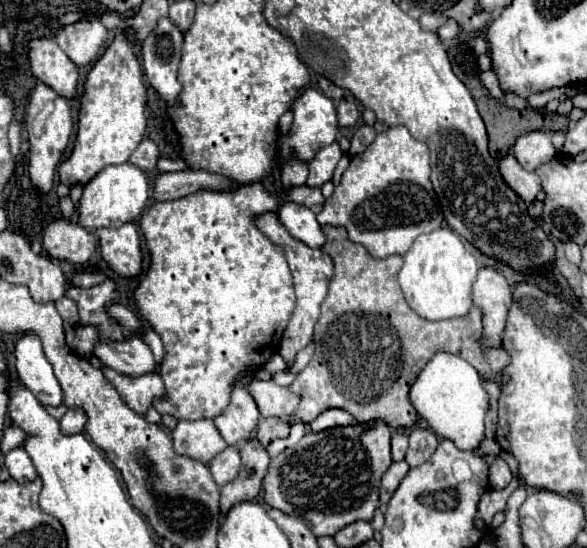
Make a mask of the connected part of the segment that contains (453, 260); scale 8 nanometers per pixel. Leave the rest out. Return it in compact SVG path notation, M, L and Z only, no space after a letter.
M439 228L415 238L409 252L403 256L403 268L399 270L399 284L409 308L425 320L449 320L469 312L471 286L477 278L477 262L467 252L463 238L451 228Z

